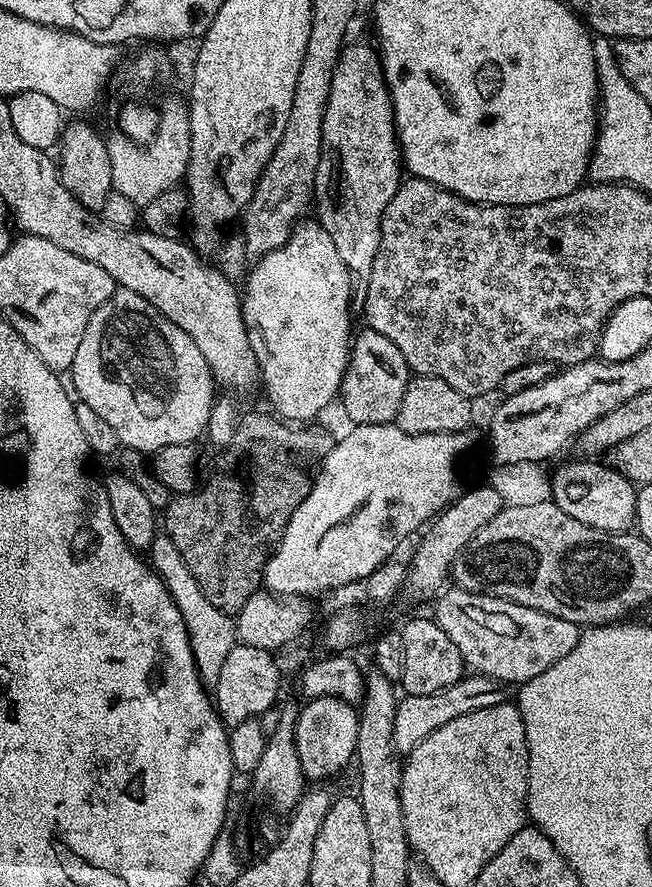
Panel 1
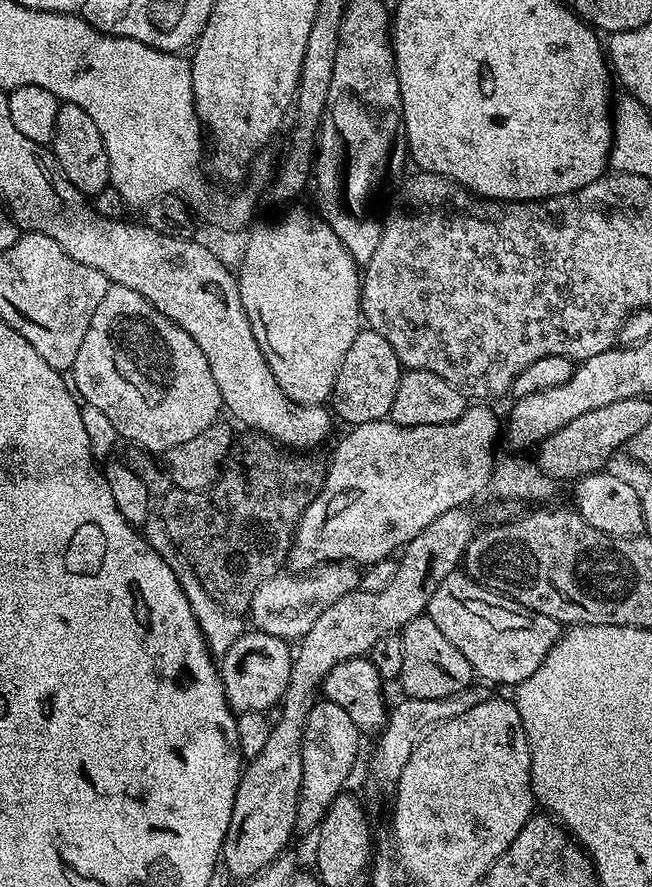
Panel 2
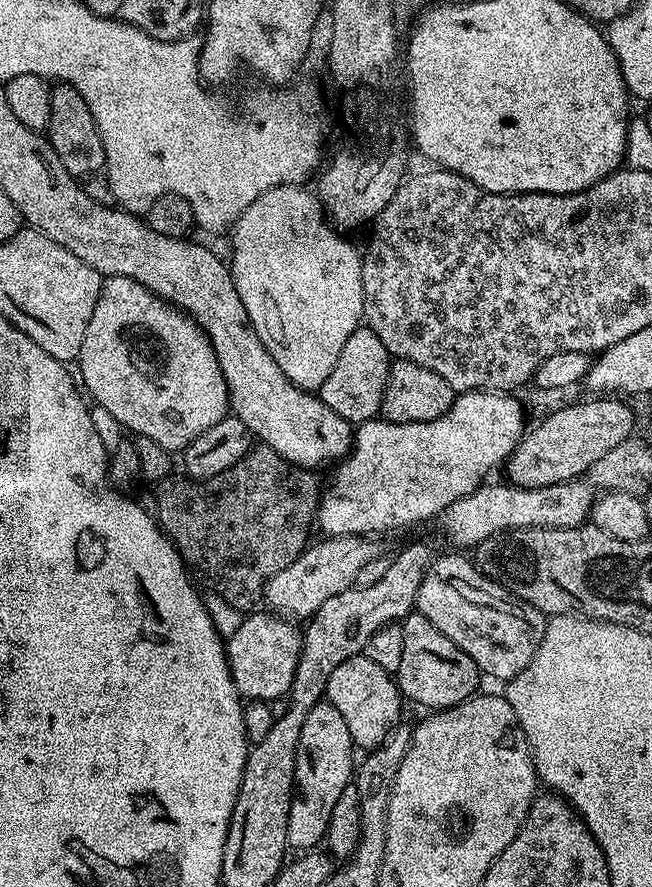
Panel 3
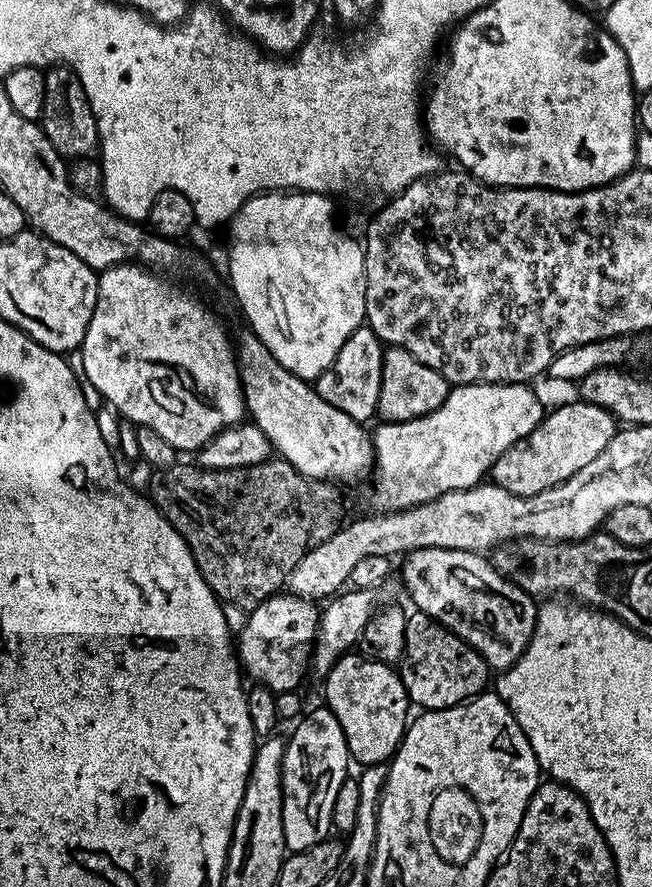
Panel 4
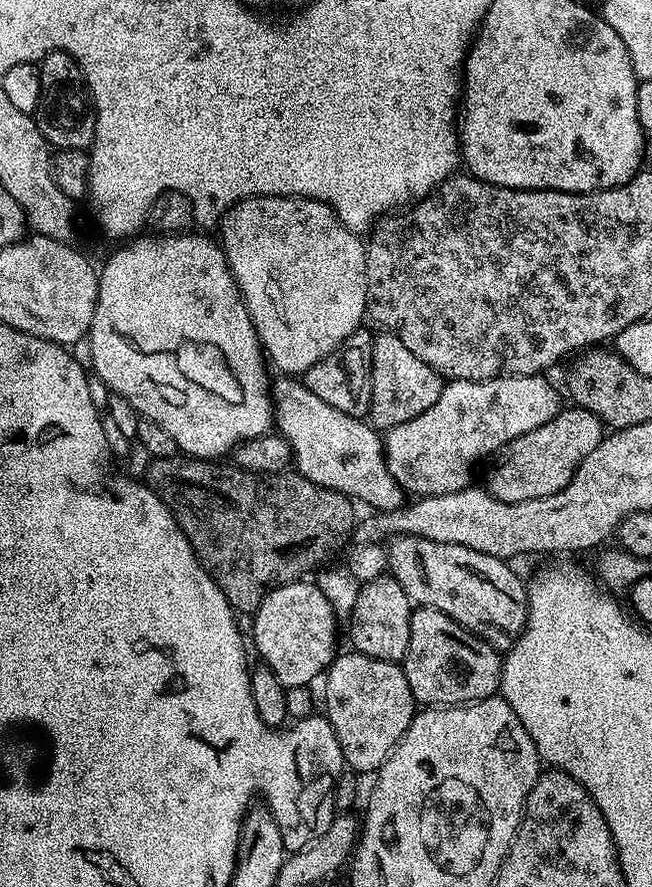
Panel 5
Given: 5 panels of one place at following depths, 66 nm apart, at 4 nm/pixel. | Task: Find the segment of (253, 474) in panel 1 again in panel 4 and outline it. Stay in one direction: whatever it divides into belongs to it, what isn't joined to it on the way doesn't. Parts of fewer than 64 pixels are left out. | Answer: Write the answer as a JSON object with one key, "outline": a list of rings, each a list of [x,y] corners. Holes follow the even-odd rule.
{"outline":[[[282,458],[230,470],[210,470],[192,464],[178,462],[169,468],[153,471],[147,491],[156,509],[175,526],[178,534],[182,534],[190,546],[190,554],[194,554],[202,578],[206,578],[213,594],[224,604],[251,610],[263,600],[277,595],[287,585],[294,566],[298,566],[314,546],[326,542],[342,527],[344,500],[336,489],[339,487],[327,480],[311,480],[303,476],[293,464]]]}

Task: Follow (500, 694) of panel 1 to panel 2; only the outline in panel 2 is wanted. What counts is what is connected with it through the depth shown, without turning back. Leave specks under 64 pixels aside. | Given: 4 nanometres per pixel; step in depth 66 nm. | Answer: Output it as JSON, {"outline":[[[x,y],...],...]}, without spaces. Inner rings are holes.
{"outline":[[[476,682],[473,683],[471,688],[462,690],[458,696],[451,696],[450,698],[414,698],[409,696],[400,698],[396,705],[393,703],[388,714],[388,720],[384,723],[376,738],[378,739],[376,749],[373,750],[372,757],[368,760],[368,777],[364,780],[365,793],[363,792],[367,803],[369,805],[380,804],[387,796],[389,799],[395,793],[396,783],[402,778],[402,770],[406,770],[406,762],[410,762],[410,754],[414,754],[416,747],[442,722],[446,722],[450,718],[458,718],[458,714],[466,714],[466,710],[478,706],[478,702],[489,699],[490,692],[487,692],[487,690],[489,691],[483,683]]]}

